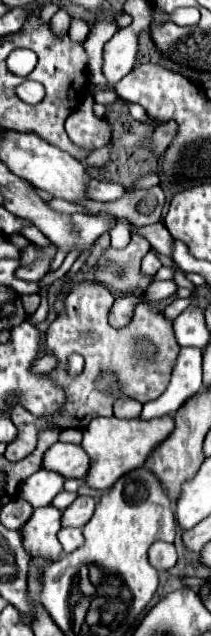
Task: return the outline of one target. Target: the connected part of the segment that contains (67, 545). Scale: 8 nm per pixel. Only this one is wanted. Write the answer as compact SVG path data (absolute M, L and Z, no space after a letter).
M63 527L59 531L59 543L63 545L65 553L73 553L83 545L83 531L75 527Z

